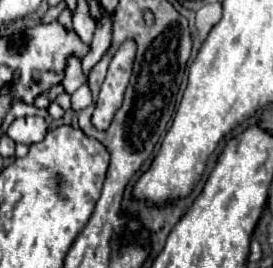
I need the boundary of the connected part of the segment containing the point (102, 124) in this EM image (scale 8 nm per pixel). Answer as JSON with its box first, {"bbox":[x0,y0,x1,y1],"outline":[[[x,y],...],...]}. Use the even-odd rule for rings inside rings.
{"bbox":[93,39,135,131],"outline":[[[127,39],[125,43],[119,45],[115,55],[111,57],[109,71],[105,77],[105,83],[101,85],[99,99],[95,103],[93,111],[93,125],[101,131],[105,131],[111,125],[111,119],[115,117],[115,111],[123,103],[123,95],[127,89],[127,83],[131,79],[131,67],[135,63],[135,41]]]}

